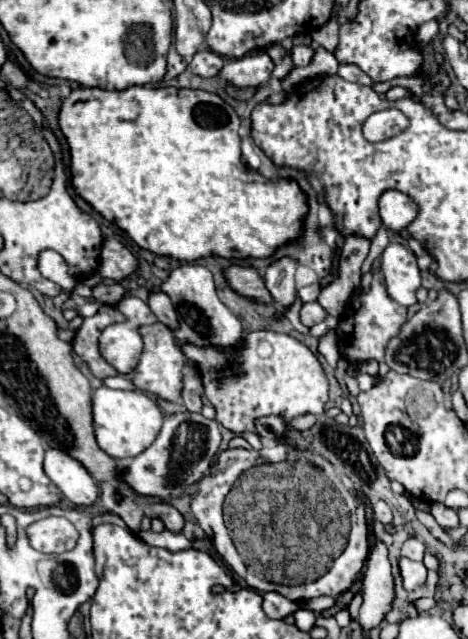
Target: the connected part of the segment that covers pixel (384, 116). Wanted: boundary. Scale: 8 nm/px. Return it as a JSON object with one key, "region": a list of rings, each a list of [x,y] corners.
{"region":[[[389,108],[389,110],[381,110],[381,112],[371,114],[365,120],[363,134],[369,142],[381,142],[381,140],[401,134],[407,126],[409,126],[409,118],[401,110]]]}

